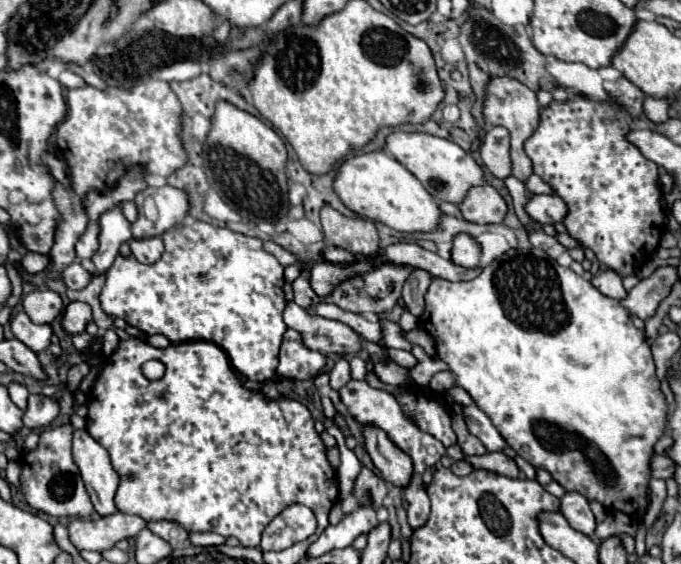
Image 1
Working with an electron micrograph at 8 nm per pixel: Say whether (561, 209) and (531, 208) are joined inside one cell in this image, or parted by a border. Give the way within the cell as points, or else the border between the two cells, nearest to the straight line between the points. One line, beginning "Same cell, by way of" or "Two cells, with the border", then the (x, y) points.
Same cell, by way of (558, 204)

